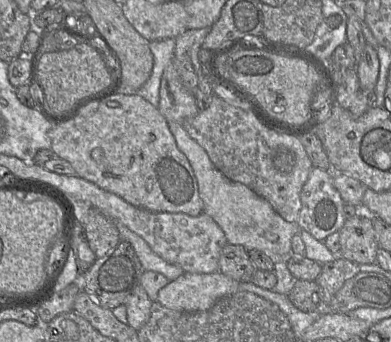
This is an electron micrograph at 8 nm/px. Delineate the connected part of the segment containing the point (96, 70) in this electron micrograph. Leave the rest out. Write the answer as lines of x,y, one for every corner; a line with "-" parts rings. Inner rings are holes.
80,42
71,49
42,54
37,66
37,82
41,86
43,102
49,112
60,114
68,111
82,97
109,88
112,76
102,54

